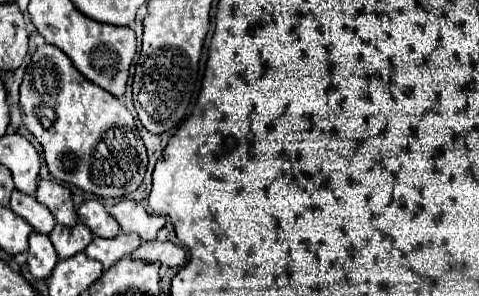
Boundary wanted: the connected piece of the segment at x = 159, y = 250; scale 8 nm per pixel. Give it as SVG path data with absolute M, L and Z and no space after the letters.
M143 242L133 254L133 260L145 260L145 262L161 262L165 266L171 268L179 268L187 262L187 254L181 246L173 244L173 242Z

